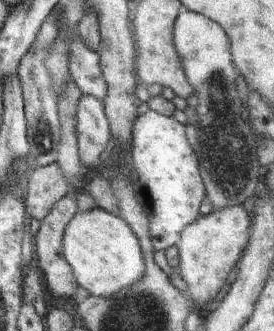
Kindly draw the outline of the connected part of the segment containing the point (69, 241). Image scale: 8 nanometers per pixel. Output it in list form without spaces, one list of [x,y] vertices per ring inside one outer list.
[[[100,207],[77,211],[66,225],[62,252],[72,267],[78,286],[94,296],[108,298],[120,294],[144,274],[143,254],[136,235],[117,214]]]

